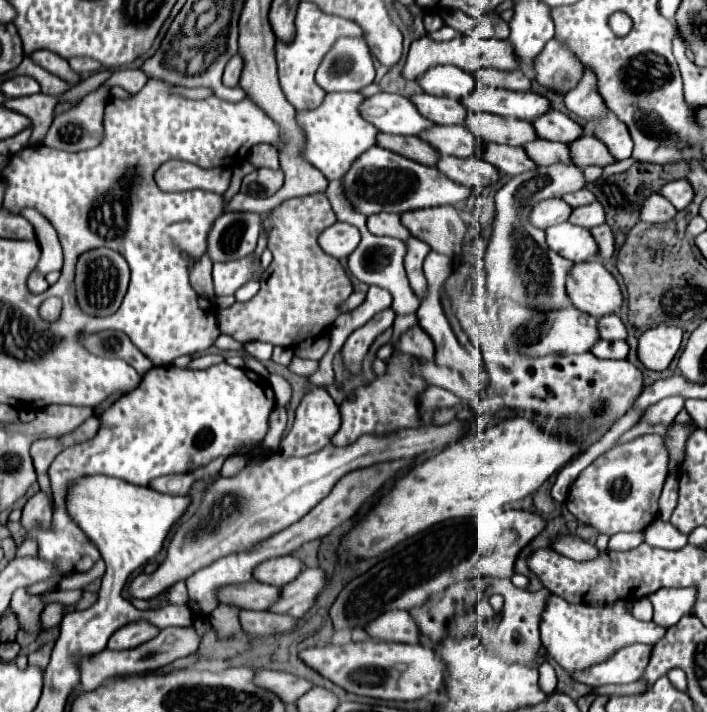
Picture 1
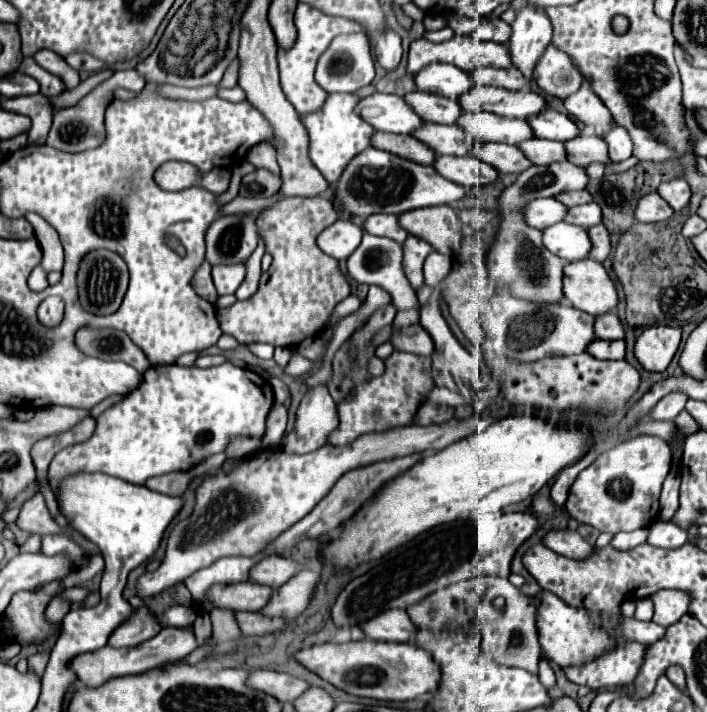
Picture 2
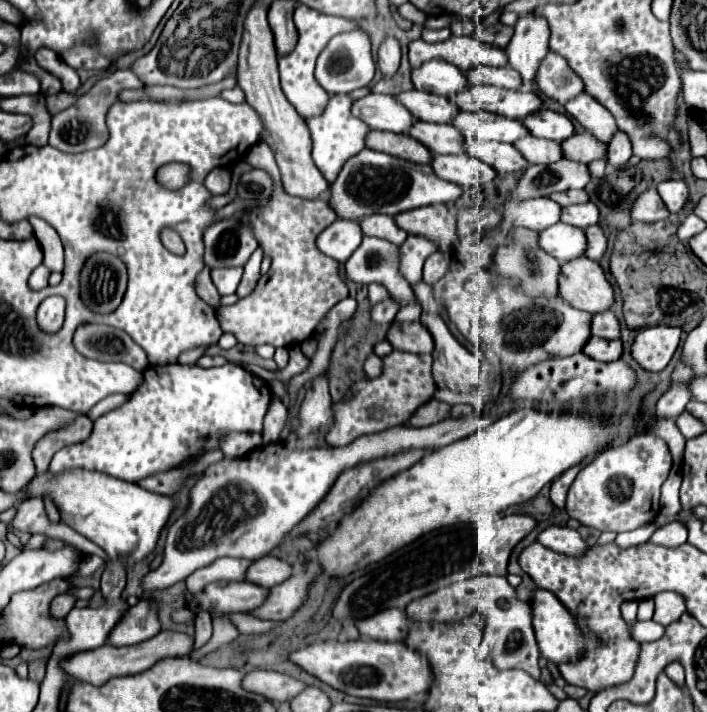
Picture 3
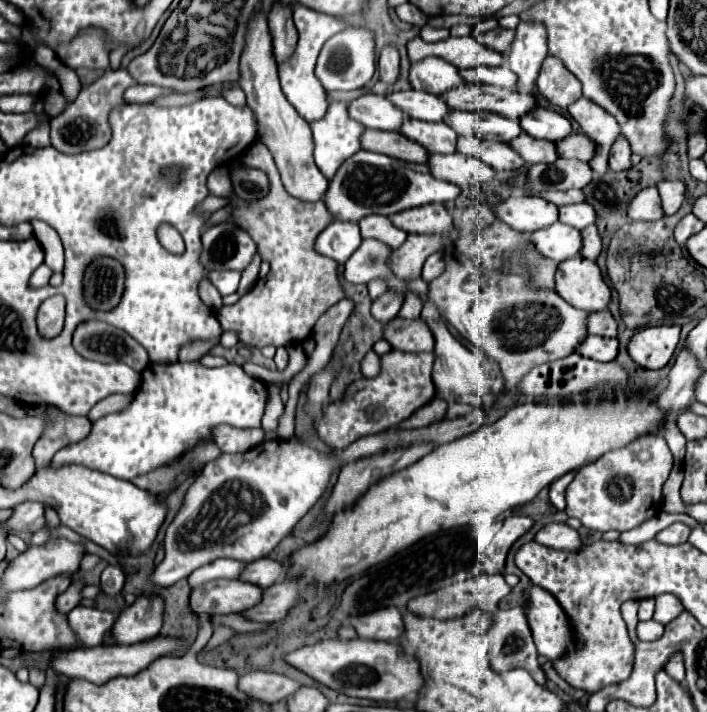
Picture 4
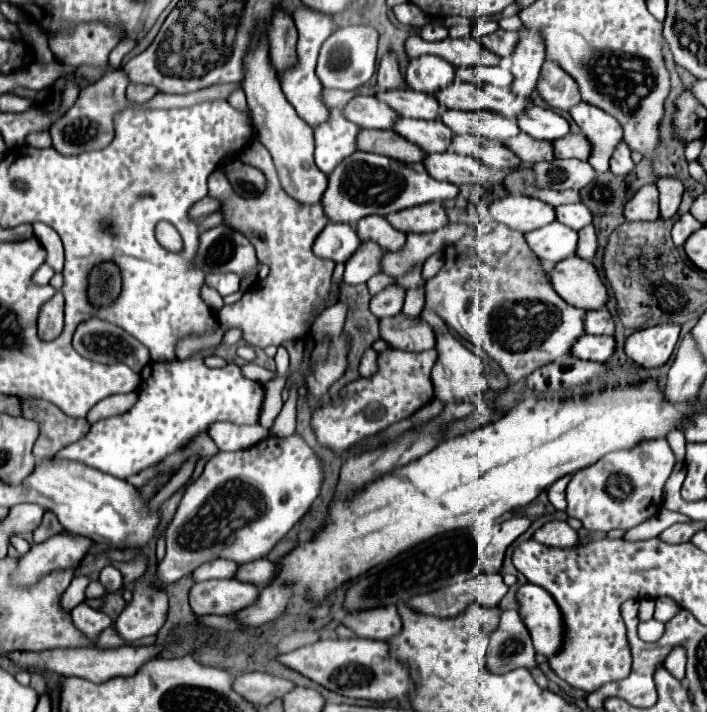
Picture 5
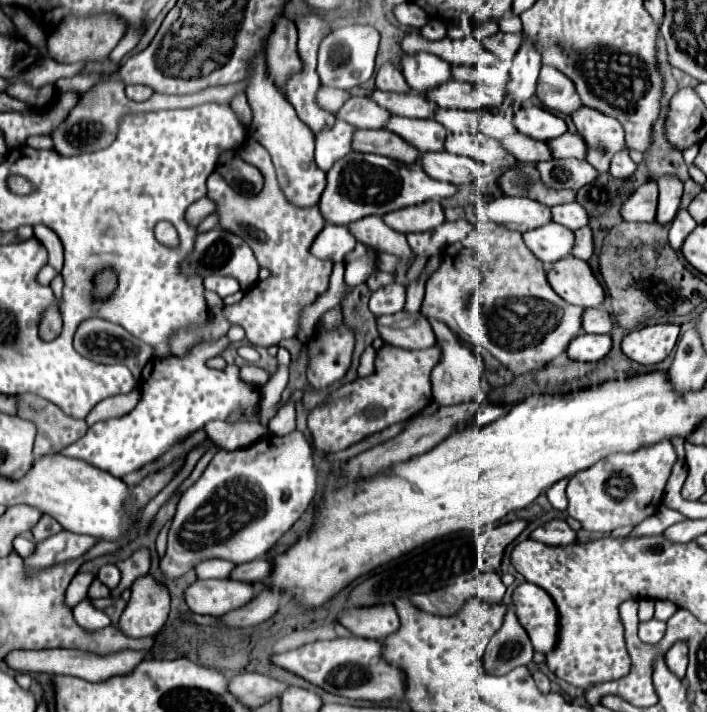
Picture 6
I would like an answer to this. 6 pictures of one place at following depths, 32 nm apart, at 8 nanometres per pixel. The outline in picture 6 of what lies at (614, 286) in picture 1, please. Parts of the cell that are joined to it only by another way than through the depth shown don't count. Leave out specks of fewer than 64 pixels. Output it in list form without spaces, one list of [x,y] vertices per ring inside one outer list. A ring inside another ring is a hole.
[[[566,256],[552,262],[546,278],[552,290],[570,304],[576,304],[580,308],[596,308],[604,302],[604,288],[596,280],[588,262],[580,258]]]

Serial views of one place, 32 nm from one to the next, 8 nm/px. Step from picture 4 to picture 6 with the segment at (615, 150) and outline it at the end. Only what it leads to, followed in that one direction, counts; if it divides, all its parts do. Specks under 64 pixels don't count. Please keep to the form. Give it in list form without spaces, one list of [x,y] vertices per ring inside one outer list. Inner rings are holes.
[[[624,150],[624,152],[618,152],[618,154],[612,158],[612,164],[610,164],[608,174],[610,174],[612,178],[628,180],[628,178],[634,176],[636,168],[638,168],[638,164],[634,164],[634,162],[630,160],[630,156],[628,156],[628,150]]]

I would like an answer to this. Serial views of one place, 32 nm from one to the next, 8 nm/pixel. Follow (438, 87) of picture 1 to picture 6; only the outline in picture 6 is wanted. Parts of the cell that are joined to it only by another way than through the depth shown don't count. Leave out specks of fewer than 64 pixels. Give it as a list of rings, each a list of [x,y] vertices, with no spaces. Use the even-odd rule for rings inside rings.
[[[402,52],[400,70],[408,86],[418,94],[428,92],[430,88],[450,80],[450,64],[428,52],[418,52],[418,54]]]

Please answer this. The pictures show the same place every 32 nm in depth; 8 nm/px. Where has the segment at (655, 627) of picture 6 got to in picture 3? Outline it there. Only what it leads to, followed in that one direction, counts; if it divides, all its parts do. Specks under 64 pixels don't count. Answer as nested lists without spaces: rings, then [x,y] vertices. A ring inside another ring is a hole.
[[[654,620],[638,622],[638,630],[640,630],[640,640],[658,640],[664,634],[664,626]]]

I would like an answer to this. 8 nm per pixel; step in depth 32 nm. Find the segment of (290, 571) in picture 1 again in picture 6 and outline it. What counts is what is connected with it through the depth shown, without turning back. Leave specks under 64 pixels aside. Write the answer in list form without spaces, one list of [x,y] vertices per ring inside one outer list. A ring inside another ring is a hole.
[[[252,560],[246,564],[238,564],[232,572],[230,578],[232,580],[240,580],[240,582],[262,582],[272,570],[272,564],[268,560]]]

